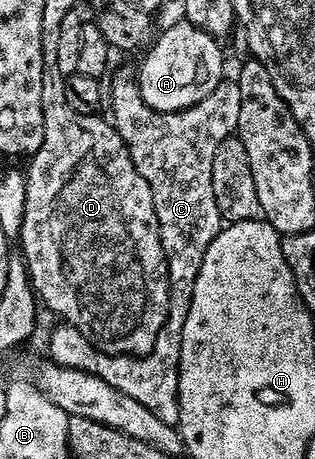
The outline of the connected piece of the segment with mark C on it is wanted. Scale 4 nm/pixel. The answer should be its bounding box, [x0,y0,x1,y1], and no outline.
[47,72,240,426]

